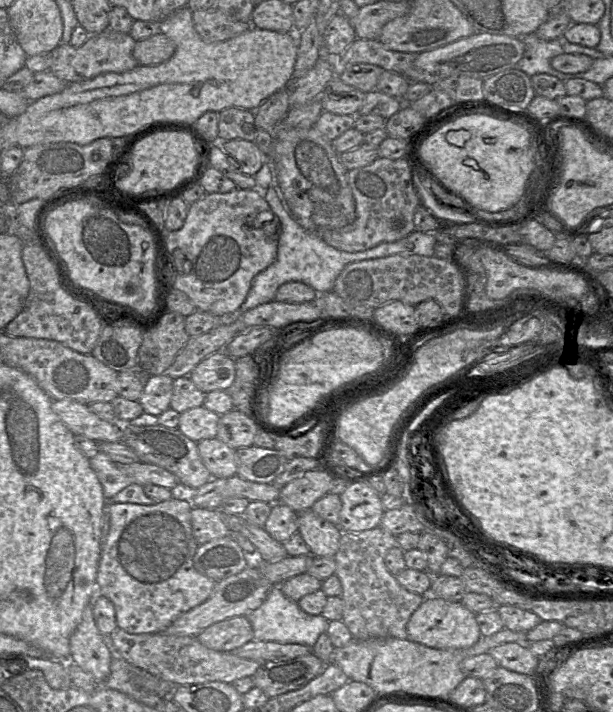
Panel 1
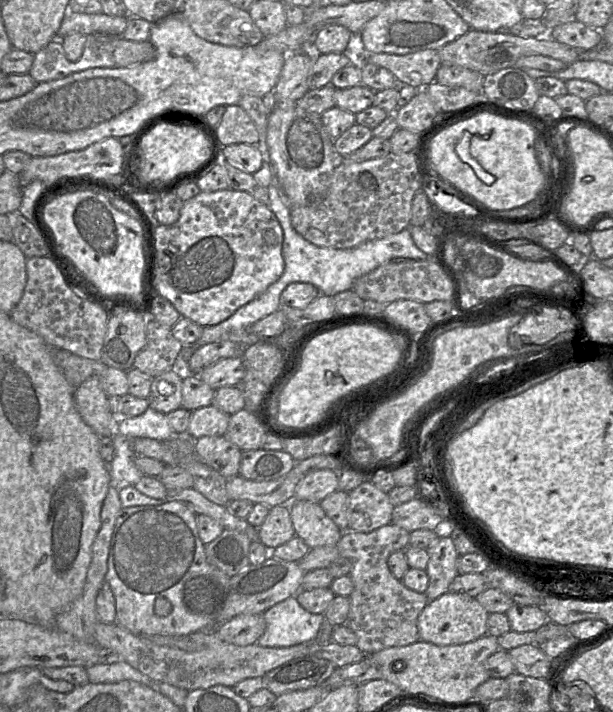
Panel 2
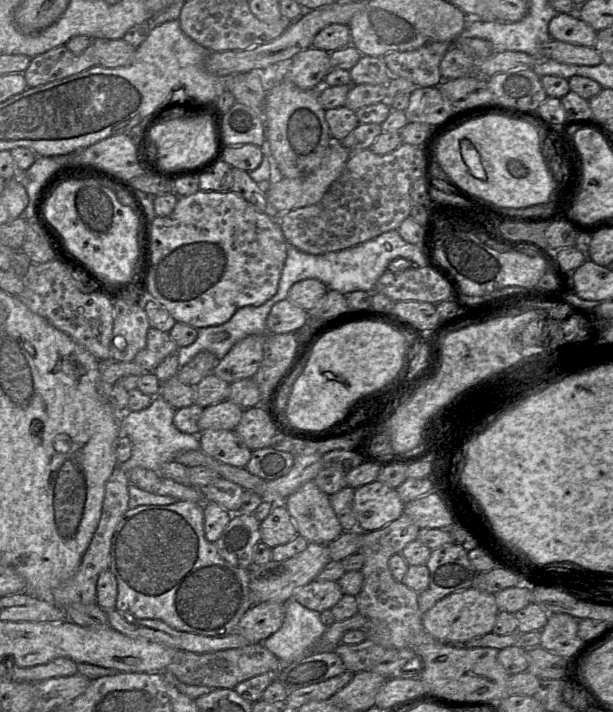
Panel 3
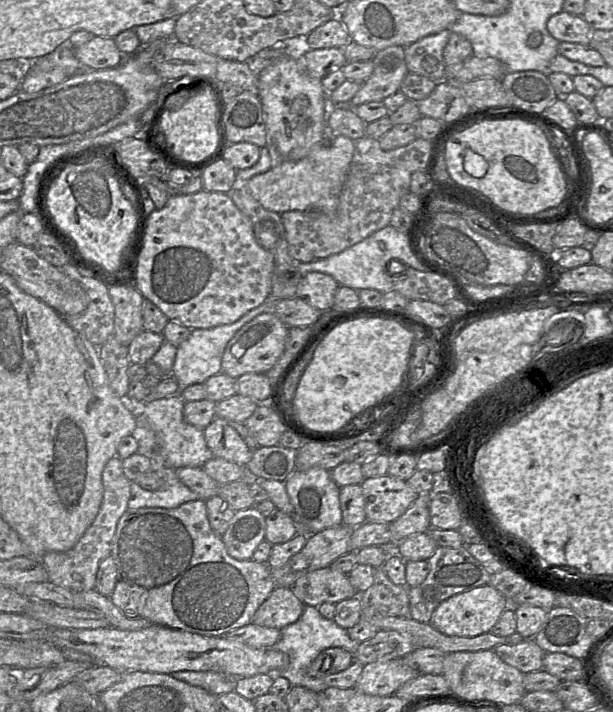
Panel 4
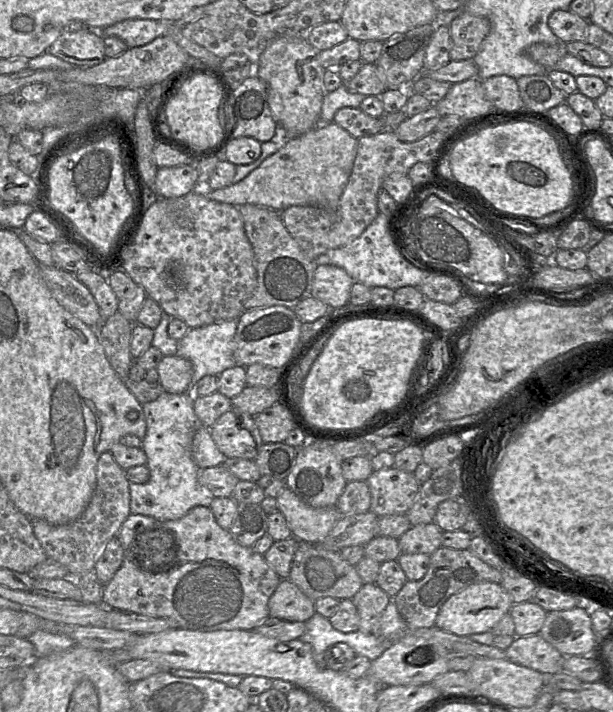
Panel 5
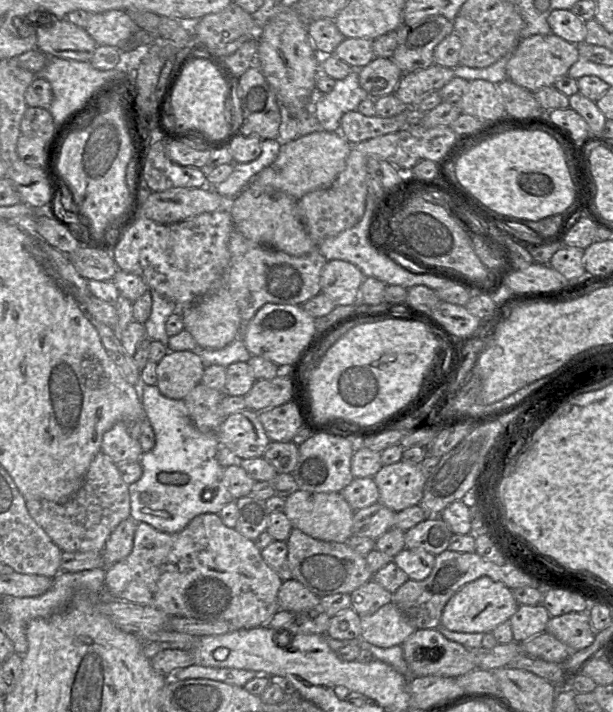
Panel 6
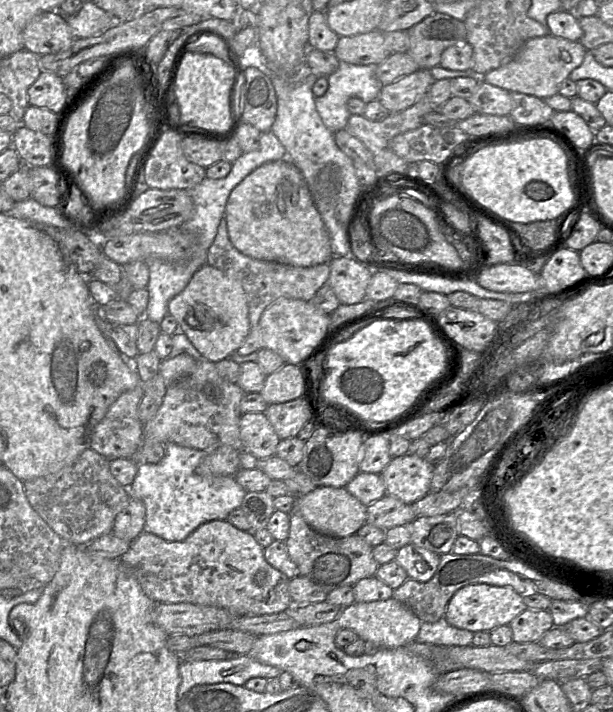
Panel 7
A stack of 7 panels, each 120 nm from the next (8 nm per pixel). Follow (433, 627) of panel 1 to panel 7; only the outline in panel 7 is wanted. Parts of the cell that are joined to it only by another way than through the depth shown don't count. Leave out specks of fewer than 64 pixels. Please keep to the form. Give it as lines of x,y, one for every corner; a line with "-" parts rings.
477,583
460,588
452,596
446,606
444,617
450,625
456,628
466,629
473,633
490,632
499,626
509,625
515,617
526,609
523,596
511,587

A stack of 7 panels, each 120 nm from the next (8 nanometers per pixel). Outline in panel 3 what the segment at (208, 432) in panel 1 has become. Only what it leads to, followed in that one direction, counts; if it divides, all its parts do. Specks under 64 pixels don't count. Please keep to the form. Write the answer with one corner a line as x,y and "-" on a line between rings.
230,400
212,404
203,409
198,420
200,431
208,429
235,430
243,414
243,409

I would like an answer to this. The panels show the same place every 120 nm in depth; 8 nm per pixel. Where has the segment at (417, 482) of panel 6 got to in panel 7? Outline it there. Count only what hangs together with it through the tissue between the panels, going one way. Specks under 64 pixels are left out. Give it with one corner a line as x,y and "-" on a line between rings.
413,454
392,458
381,473
386,495
406,504
422,499
431,490
434,467
425,458

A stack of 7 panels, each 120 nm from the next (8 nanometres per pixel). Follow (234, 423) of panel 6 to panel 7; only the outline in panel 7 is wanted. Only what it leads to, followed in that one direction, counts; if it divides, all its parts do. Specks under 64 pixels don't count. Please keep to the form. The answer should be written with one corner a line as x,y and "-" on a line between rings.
262,412
242,414
240,438
244,450
257,459
274,456
280,441
273,426

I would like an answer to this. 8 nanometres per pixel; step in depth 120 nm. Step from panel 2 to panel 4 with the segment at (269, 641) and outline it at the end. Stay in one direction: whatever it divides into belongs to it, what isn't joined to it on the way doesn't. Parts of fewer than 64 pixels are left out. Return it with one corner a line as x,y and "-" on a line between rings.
305,605
300,618
281,630
279,641
273,648
286,653
289,656
289,665
282,672
276,674
286,678
291,686
303,686
315,693
326,689
321,681
324,677
313,678
307,675
307,668
318,654
327,648
343,648
354,654
361,642
350,638
348,631
338,626
333,620
324,618
317,607

